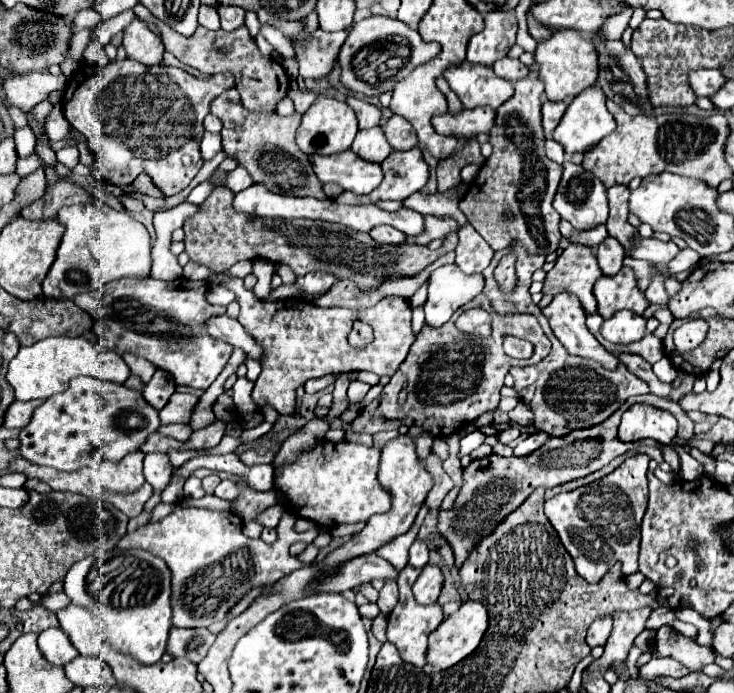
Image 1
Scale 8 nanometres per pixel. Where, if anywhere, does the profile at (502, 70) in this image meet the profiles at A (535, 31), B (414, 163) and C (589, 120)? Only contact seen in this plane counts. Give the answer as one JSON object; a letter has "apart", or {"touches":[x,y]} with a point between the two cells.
{"A":"apart","B":"apart","C":"apart"}

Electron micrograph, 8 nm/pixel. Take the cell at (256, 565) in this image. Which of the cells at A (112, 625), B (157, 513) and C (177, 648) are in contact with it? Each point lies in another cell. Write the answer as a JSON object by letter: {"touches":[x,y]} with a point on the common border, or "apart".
{"A":{"touches":[170,574]},"B":{"touches":[166,515]},"C":{"touches":[189,628]}}

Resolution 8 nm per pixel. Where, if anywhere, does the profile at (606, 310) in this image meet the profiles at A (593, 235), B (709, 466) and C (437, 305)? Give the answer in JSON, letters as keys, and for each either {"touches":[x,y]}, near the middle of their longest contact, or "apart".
{"A":"apart","B":"apart","C":"apart"}

